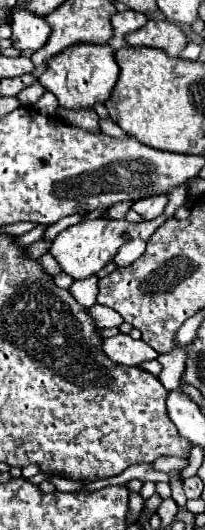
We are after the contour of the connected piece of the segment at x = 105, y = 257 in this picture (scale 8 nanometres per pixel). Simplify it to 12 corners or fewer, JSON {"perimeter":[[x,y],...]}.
{"perimeter":[[168,216],[130,224],[82,220],[50,254],[74,280],[94,276],[118,248],[148,240]]}

